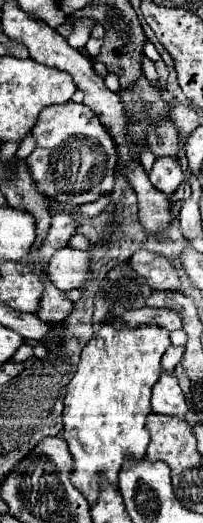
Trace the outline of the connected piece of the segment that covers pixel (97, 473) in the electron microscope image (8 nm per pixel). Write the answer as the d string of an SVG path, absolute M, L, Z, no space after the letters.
M103 325L81 353L77 373L67 385L63 439L73 455L71 483L91 507L99 499L101 479L117 487L123 461L145 459L149 445L145 419L151 413L151 389L161 377L161 357L169 345L167 329L115 329Z

